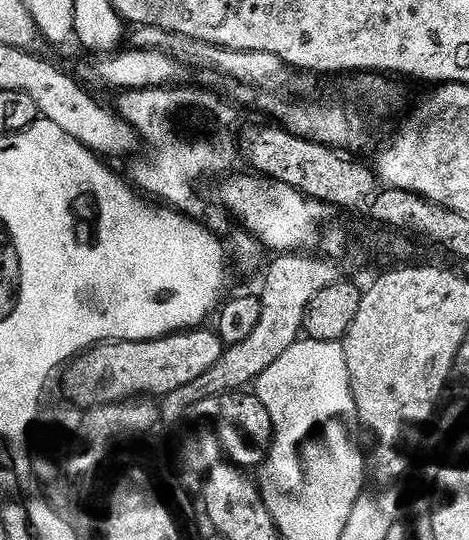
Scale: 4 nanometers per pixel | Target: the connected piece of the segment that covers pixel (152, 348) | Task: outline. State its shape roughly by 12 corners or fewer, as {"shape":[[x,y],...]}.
{"shape":[[216,329],[98,344],[68,363],[80,408],[164,396],[223,356]]}

